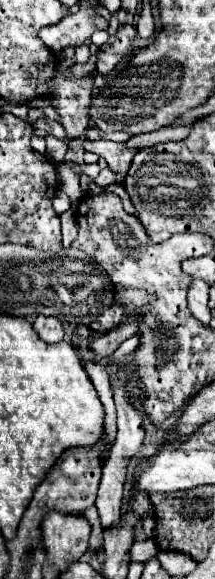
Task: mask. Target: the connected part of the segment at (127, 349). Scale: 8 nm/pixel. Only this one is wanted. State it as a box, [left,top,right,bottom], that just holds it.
[110,334,140,362]

